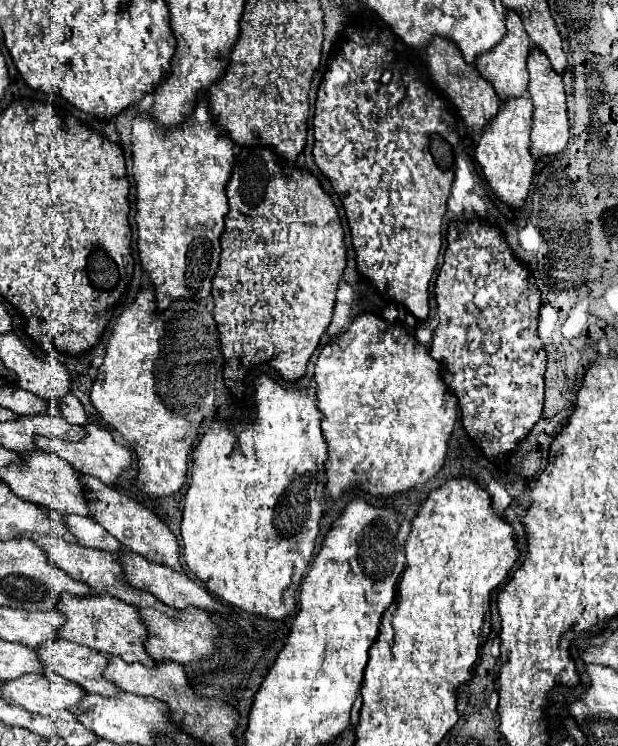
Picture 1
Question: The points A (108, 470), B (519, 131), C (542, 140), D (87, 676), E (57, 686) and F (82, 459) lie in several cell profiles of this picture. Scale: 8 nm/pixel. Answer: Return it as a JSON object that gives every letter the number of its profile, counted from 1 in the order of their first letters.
{"A":1,"B":2,"C":3,"D":4,"E":5,"F":1}

